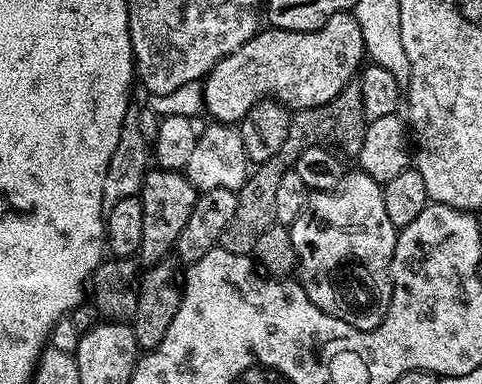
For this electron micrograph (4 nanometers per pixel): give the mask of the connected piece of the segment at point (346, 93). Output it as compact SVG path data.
M356 82L346 85L333 100L322 106L295 109L288 122L288 133L286 142L282 142L282 150L278 150L278 154L274 154L274 158L270 158L266 163L255 165L246 183L236 192L238 210L234 210L234 218L230 218L230 226L226 226L226 230L220 235L219 247L243 256L251 254L258 238L262 238L262 230L276 223L274 198L278 190L278 182L282 174L295 165L302 150L318 148L331 142L333 145L341 144L350 154L357 154L362 150L368 123L369 120L362 110L362 90Z

